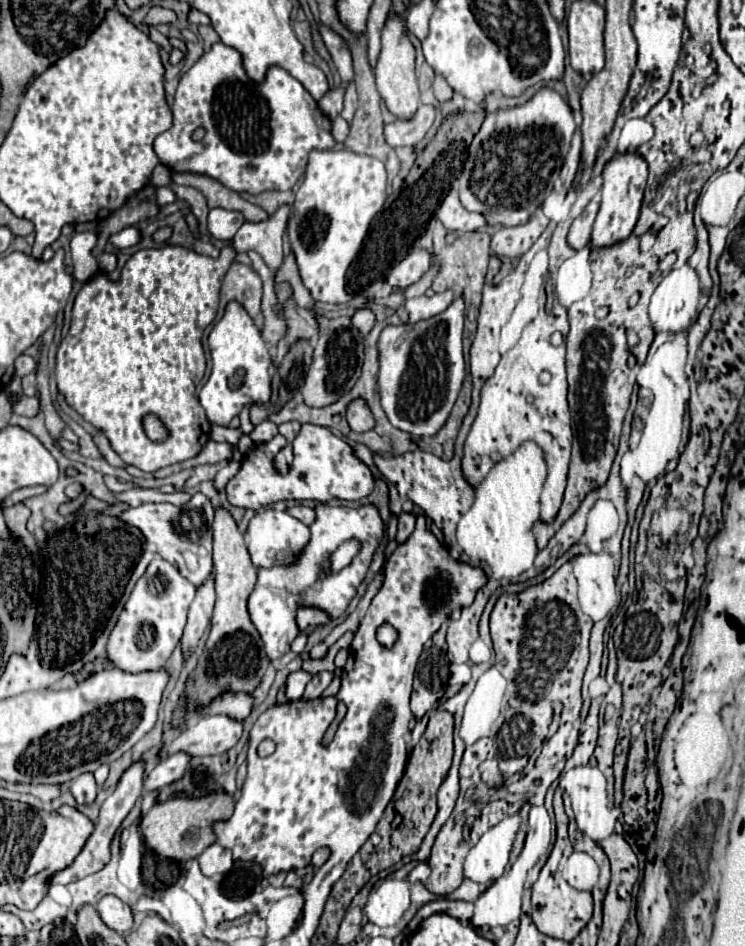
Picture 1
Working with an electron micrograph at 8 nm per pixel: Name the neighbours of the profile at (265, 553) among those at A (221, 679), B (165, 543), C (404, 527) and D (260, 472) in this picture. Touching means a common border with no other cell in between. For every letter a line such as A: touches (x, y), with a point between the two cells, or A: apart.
A: touches (247, 550)
B: apart
C: apart
D: touches (265, 507)

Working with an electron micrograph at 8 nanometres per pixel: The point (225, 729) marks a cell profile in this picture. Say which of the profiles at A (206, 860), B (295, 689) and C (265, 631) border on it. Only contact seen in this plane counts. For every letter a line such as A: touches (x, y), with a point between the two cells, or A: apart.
A: apart
B: apart
C: apart

